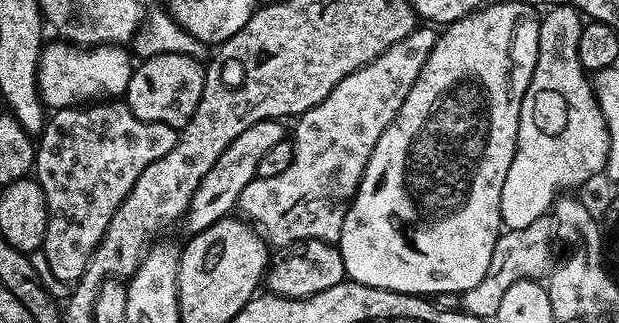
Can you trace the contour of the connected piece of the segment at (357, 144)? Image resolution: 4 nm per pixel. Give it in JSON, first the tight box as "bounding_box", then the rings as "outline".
{"bounding_box":[237,24,437,247],"outline":[[[431,24],[416,25],[405,40],[397,40],[377,60],[365,64],[357,72],[345,76],[341,84],[321,100],[313,108],[309,108],[304,114],[298,115],[299,122],[293,126],[293,160],[281,176],[269,176],[268,178],[256,177],[249,184],[245,184],[237,194],[237,206],[241,211],[255,210],[249,215],[250,221],[261,231],[268,243],[276,247],[287,246],[290,242],[301,240],[325,240],[338,243],[341,236],[341,224],[345,220],[347,210],[355,201],[355,194],[359,191],[359,185],[363,179],[365,168],[369,164],[369,156],[373,156],[373,148],[377,148],[377,140],[389,128],[389,124],[397,116],[401,104],[405,104],[405,96],[409,96],[409,88],[417,84],[417,76],[421,68],[425,68],[425,60],[429,60],[429,52],[433,52],[437,30]]]}

